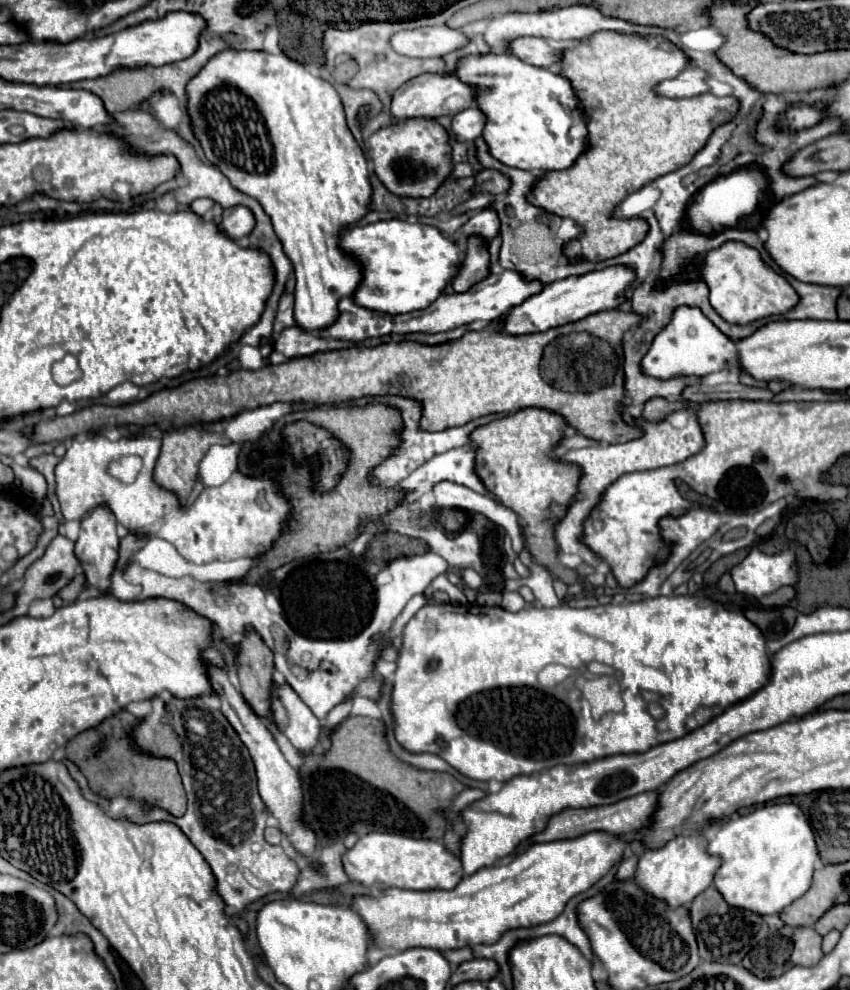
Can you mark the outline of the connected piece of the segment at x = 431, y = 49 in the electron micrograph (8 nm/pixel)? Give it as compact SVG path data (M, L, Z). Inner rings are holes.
M446 25L398 31L390 37L390 47L406 57L440 57L464 47L468 39Z

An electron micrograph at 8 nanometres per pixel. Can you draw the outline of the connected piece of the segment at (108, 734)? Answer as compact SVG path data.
M120 711L104 719L100 725L86 729L68 741L68 745L64 747L66 759L72 761L84 773L94 793L106 799L132 797L136 801L142 801L146 809L162 807L174 817L182 817L186 809L186 793L176 763L172 759L156 759L156 757L142 755L142 765L140 765L140 755L132 745L130 737L126 737L126 745L124 745L124 727L130 731L136 723L138 719L128 711Z

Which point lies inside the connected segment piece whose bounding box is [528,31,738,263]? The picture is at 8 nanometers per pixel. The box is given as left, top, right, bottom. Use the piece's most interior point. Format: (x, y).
(634, 136)

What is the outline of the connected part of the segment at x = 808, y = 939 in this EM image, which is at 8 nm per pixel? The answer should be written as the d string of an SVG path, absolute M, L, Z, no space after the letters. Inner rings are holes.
M796 927L796 933L792 933L792 957L788 965L792 967L818 965L818 961L824 957L820 943L822 937L812 927Z

